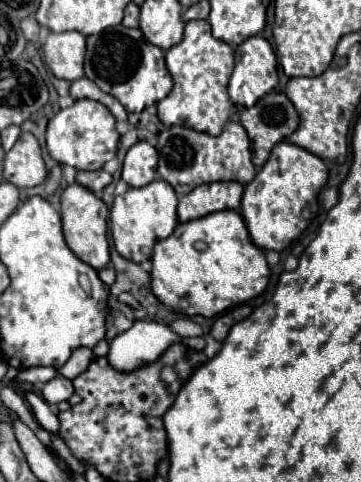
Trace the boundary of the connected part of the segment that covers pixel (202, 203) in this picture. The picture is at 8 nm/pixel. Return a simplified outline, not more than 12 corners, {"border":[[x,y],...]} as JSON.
{"border":[[238,181],[198,185],[180,197],[178,219],[240,209]]}

